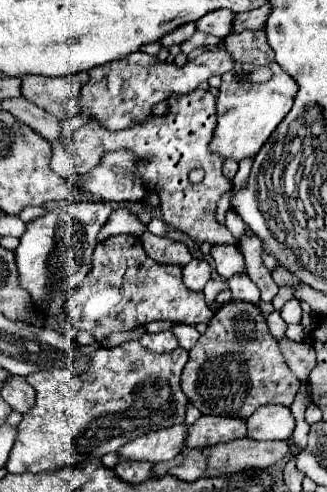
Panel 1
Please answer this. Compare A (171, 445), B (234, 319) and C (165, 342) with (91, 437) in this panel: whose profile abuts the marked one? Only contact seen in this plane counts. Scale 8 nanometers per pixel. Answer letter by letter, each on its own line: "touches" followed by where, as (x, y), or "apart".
A: touches (151, 431)
B: touches (180, 376)
C: touches (155, 352)

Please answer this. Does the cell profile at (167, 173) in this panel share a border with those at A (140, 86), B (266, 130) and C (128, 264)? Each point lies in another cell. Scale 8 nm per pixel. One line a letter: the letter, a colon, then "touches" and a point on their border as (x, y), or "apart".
A: touches (119, 129)
B: touches (212, 134)
C: apart

